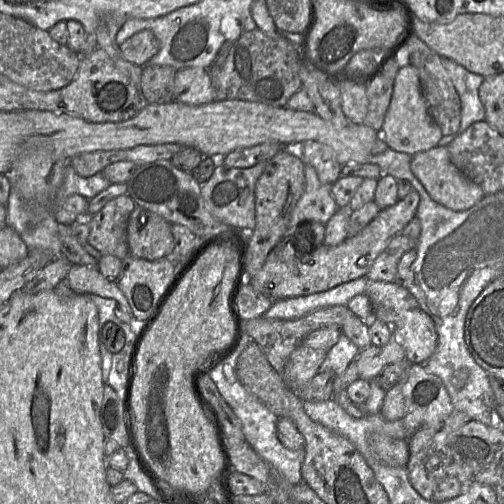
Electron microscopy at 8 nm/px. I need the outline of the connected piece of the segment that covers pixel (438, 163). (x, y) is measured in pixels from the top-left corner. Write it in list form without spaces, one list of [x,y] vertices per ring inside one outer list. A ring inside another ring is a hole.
[[[437,145],[429,150],[412,155],[410,169],[422,183],[431,199],[447,209],[453,211],[467,210],[478,203],[484,196],[480,186],[463,175],[451,162],[445,146]]]

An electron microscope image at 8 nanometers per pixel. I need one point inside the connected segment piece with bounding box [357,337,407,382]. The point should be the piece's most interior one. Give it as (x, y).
(371, 360)

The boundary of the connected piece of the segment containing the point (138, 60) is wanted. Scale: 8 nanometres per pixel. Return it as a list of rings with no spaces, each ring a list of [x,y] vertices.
[[[147,29],[135,33],[119,45],[122,57],[137,66],[147,64],[159,49],[159,40]]]

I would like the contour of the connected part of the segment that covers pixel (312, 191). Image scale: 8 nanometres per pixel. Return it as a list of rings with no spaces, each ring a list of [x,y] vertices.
[[[305,164],[305,188],[297,202],[288,224],[285,236],[293,236],[299,225],[315,221],[326,225],[338,210],[333,196],[331,185],[319,181],[316,170]]]

